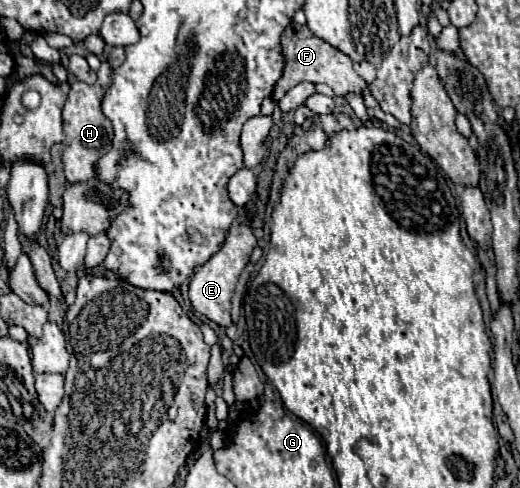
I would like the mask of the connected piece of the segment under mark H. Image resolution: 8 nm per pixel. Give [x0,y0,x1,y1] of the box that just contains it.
[62,60,114,184]

